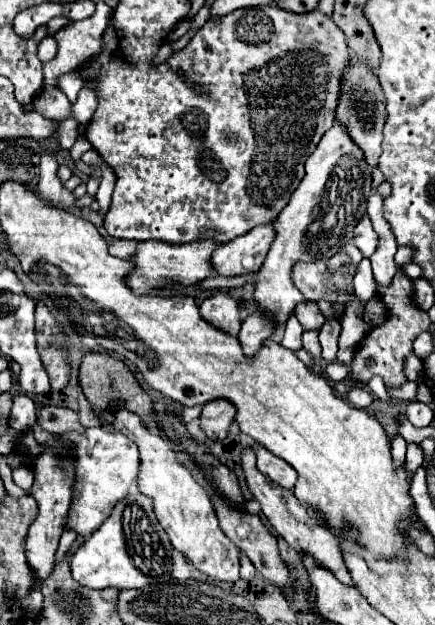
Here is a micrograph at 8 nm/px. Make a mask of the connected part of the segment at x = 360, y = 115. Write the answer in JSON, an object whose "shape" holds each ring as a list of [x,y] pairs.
{"shape":[[[355,56],[351,58],[351,64],[345,72],[345,82],[341,88],[339,96],[339,106],[337,106],[337,122],[349,124],[347,130],[355,144],[359,144],[365,152],[365,158],[369,162],[369,168],[373,168],[381,156],[381,140],[383,140],[383,124],[385,124],[387,112],[385,112],[385,96],[381,90],[381,84],[377,80],[377,74],[373,74],[365,62],[359,62]]]}

